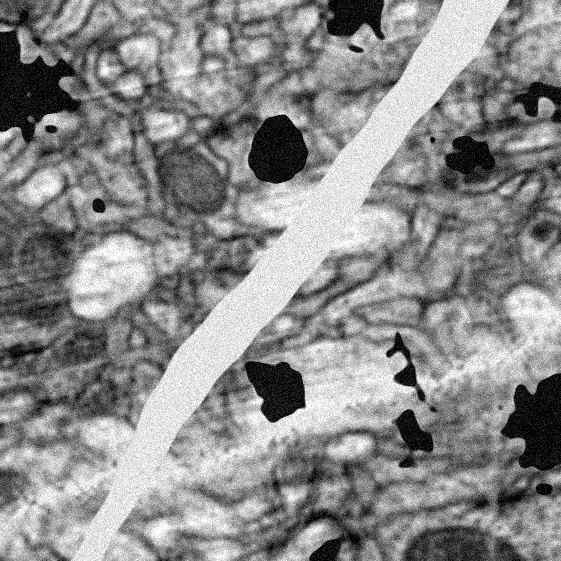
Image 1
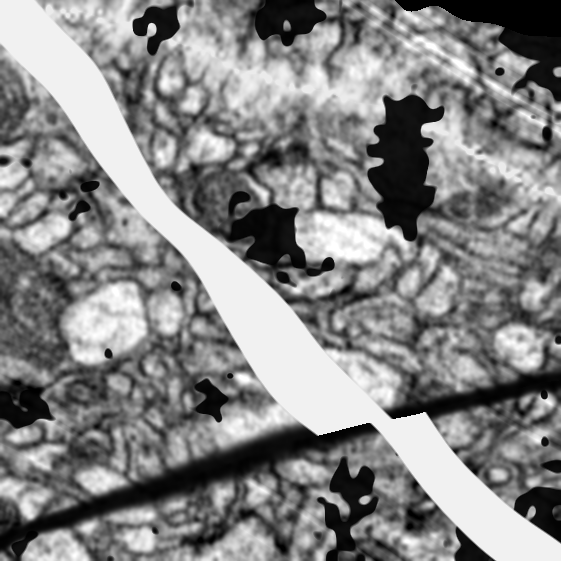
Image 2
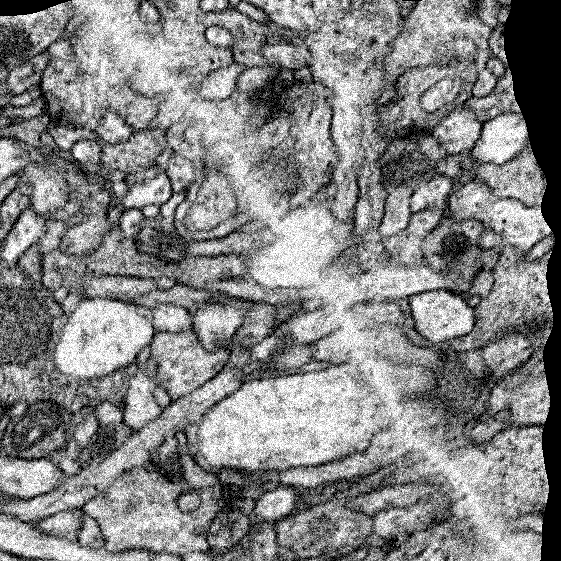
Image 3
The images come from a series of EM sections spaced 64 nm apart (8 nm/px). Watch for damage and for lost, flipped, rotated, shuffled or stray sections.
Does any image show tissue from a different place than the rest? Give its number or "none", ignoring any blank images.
none

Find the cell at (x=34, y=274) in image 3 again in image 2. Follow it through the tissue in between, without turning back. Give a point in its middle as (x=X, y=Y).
(x=55, y=263)

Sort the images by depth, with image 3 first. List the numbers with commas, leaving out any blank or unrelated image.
3, 1, 2

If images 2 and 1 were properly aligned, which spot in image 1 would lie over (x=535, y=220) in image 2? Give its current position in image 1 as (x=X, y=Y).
(x=523, y=184)

